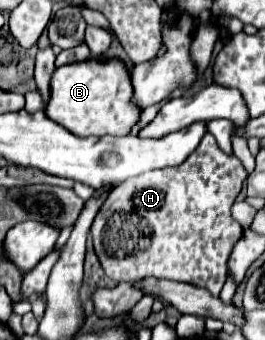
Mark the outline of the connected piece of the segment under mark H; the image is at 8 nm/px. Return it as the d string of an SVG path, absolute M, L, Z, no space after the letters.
M205 132L197 150L183 164L157 172L145 172L115 186L113 192L109 192L109 198L101 204L91 226L95 252L105 274L115 282L129 284L151 276L169 278L207 288L213 296L219 296L225 282L225 262L243 234L241 224L231 216L231 206L239 196L245 178L247 170L239 158L225 154L217 146L213 134Z

